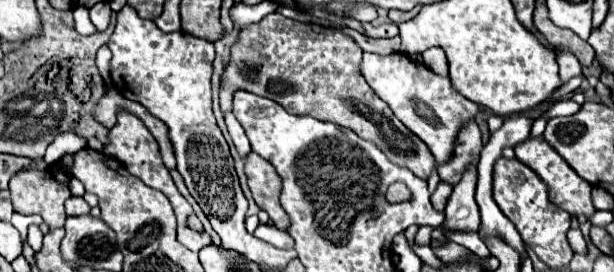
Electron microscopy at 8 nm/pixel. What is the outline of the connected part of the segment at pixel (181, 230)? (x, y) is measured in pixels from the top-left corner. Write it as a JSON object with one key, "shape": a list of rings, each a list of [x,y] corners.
{"shape":[[[128,111],[118,113],[116,125],[108,131],[108,145],[104,147],[104,153],[110,155],[110,157],[114,157],[114,159],[118,159],[132,175],[136,175],[138,179],[142,179],[148,187],[160,189],[160,191],[170,199],[170,203],[172,203],[172,207],[174,207],[174,213],[176,213],[176,217],[178,217],[178,241],[180,241],[184,247],[188,247],[190,251],[200,251],[204,245],[208,245],[208,243],[206,243],[206,237],[204,237],[202,233],[196,233],[196,231],[188,229],[186,221],[188,221],[188,217],[194,213],[194,211],[192,211],[192,205],[190,205],[190,203],[180,195],[180,191],[176,189],[176,185],[174,185],[168,169],[164,167],[164,161],[160,159],[160,149],[158,149],[156,139],[152,139],[152,133],[146,129],[146,125],[144,125],[136,115],[128,113]]]}

